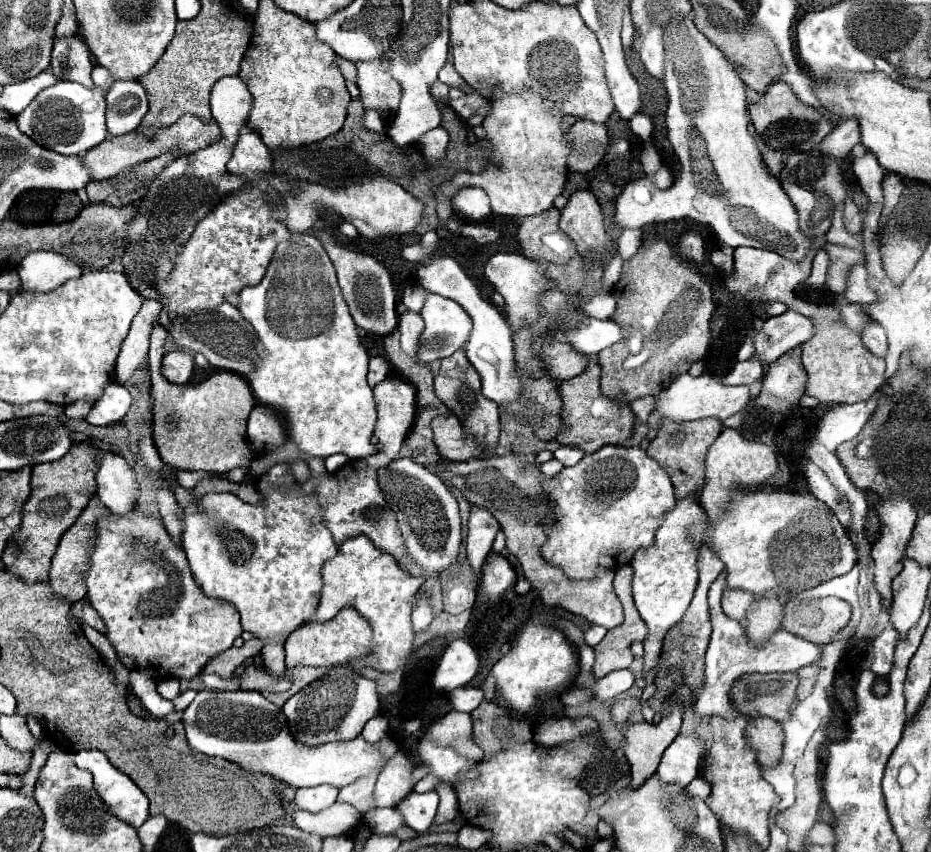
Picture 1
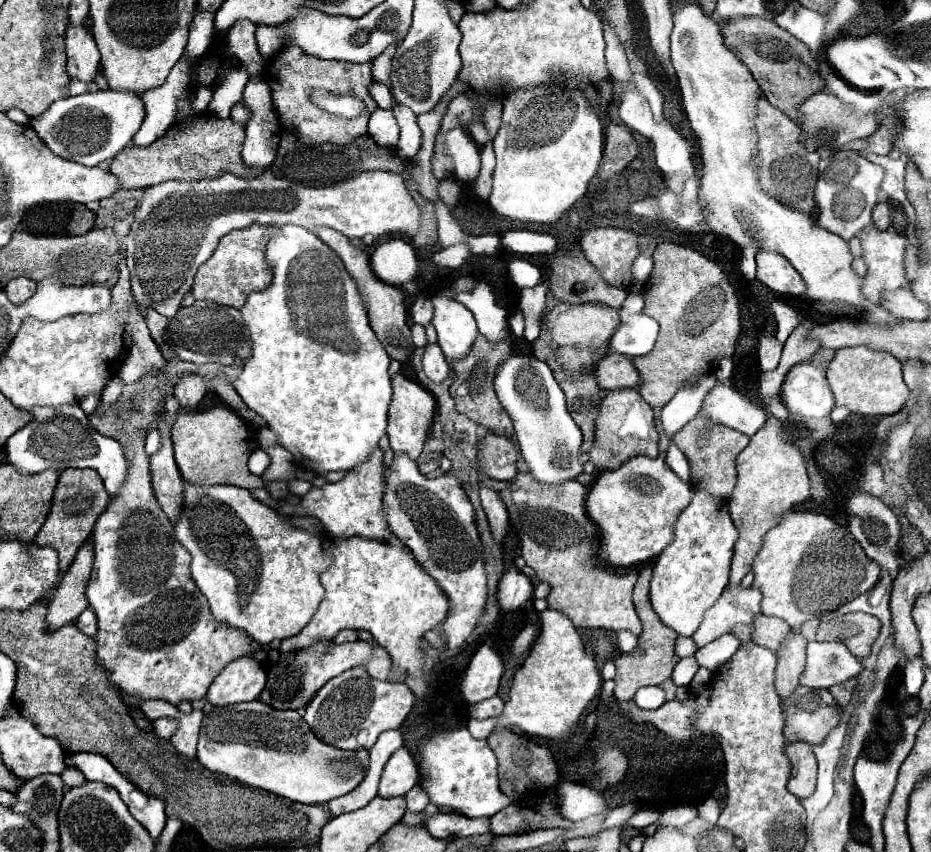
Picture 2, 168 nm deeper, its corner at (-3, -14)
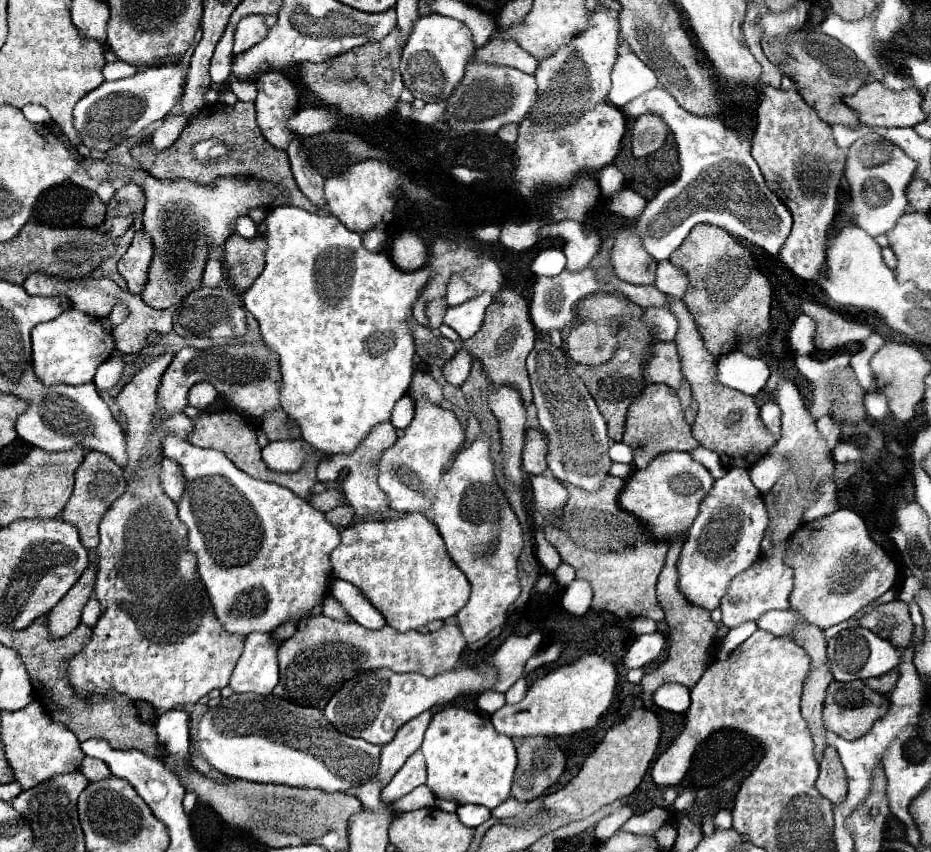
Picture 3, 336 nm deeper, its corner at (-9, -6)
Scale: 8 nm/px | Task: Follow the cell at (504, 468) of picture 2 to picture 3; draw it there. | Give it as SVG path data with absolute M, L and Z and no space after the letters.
M527 430L521 454L521 470L527 474L543 474L547 470L545 454L547 438L539 430Z

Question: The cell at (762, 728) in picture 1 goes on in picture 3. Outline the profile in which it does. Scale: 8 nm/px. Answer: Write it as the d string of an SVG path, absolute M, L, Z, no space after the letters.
M827 746L823 750L823 760L819 762L819 778L815 782L815 788L833 804L841 802L845 796L847 782L843 776L843 766L839 764L839 756L833 746Z

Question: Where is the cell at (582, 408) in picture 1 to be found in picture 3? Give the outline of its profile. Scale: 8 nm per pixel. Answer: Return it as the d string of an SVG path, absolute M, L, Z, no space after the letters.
M647 384L637 396L625 414L625 436L623 442L633 448L633 464L635 468L643 468L661 452L669 450L693 450L699 442L691 436L689 424L685 424L683 408L677 396L665 384Z

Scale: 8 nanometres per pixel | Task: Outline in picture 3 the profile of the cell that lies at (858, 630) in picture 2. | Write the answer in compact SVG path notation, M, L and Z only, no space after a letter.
M899 600L877 606L873 612L865 614L859 620L859 626L863 626L863 628L875 632L877 636L889 640L895 648L911 646L913 624L909 618L907 604L903 604Z

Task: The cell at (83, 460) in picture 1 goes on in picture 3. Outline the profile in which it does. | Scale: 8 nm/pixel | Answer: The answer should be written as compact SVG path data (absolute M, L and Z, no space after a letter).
M91 452L85 456L85 460L81 462L81 466L75 472L75 488L73 494L67 502L67 506L63 508L61 520L65 520L67 524L71 522L77 530L79 530L79 538L81 544L91 550L99 544L99 522L103 518L103 514L109 510L109 506L125 492L127 480L123 470L109 458L103 456L99 452Z

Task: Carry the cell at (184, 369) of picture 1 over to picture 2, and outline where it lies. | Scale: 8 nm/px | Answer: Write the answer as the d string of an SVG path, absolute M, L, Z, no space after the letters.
M185 374L181 382L177 382L175 392L173 392L181 408L195 408L203 400L205 394L207 394L207 386L203 378L197 374Z

